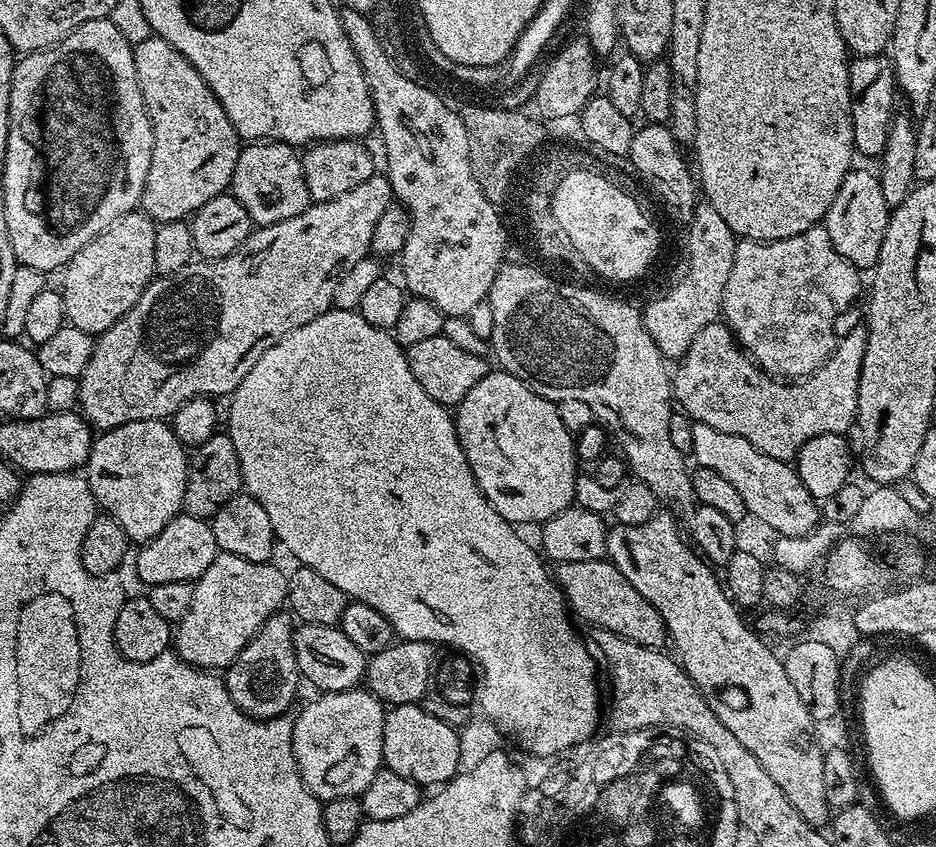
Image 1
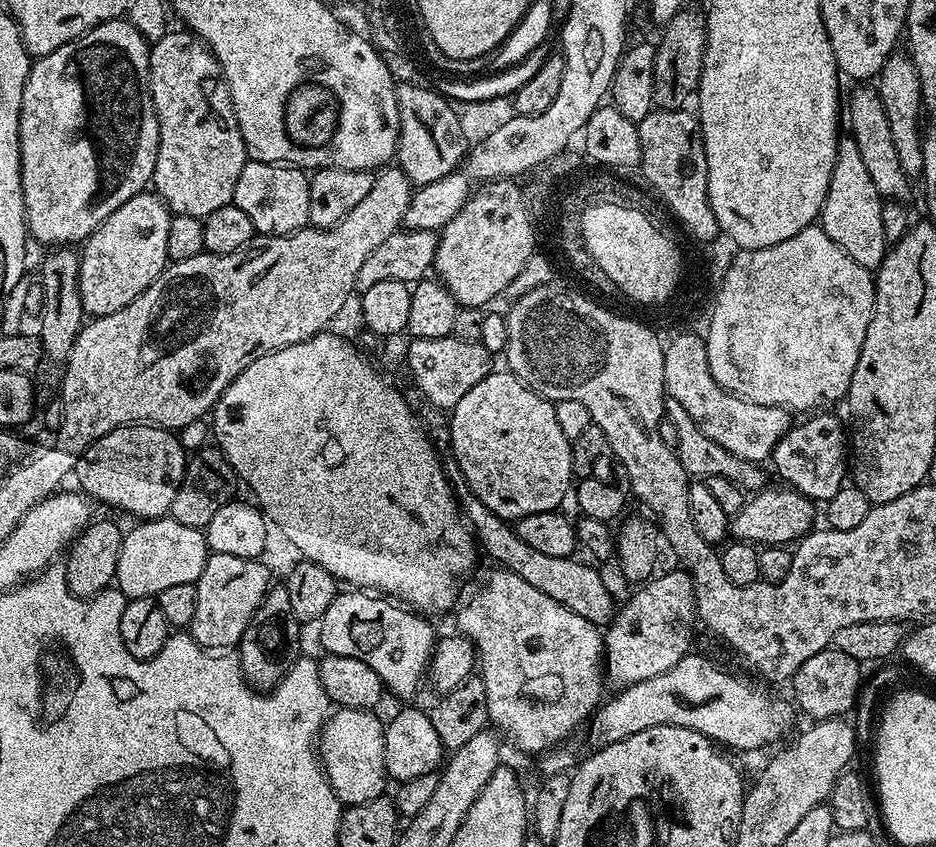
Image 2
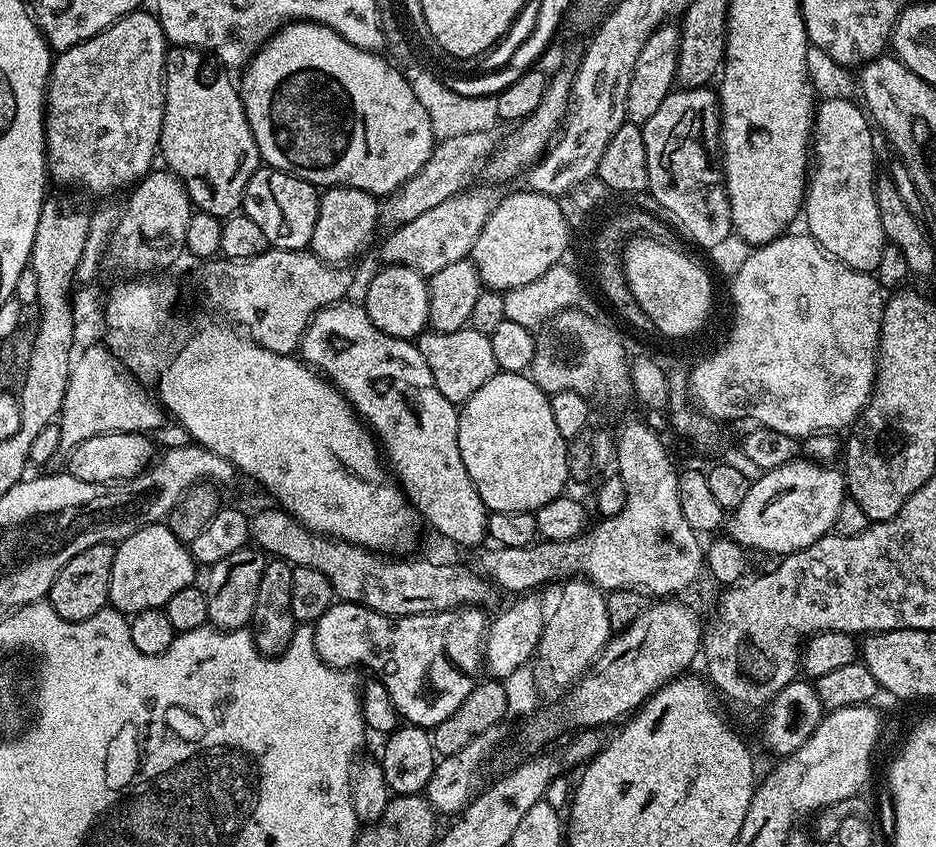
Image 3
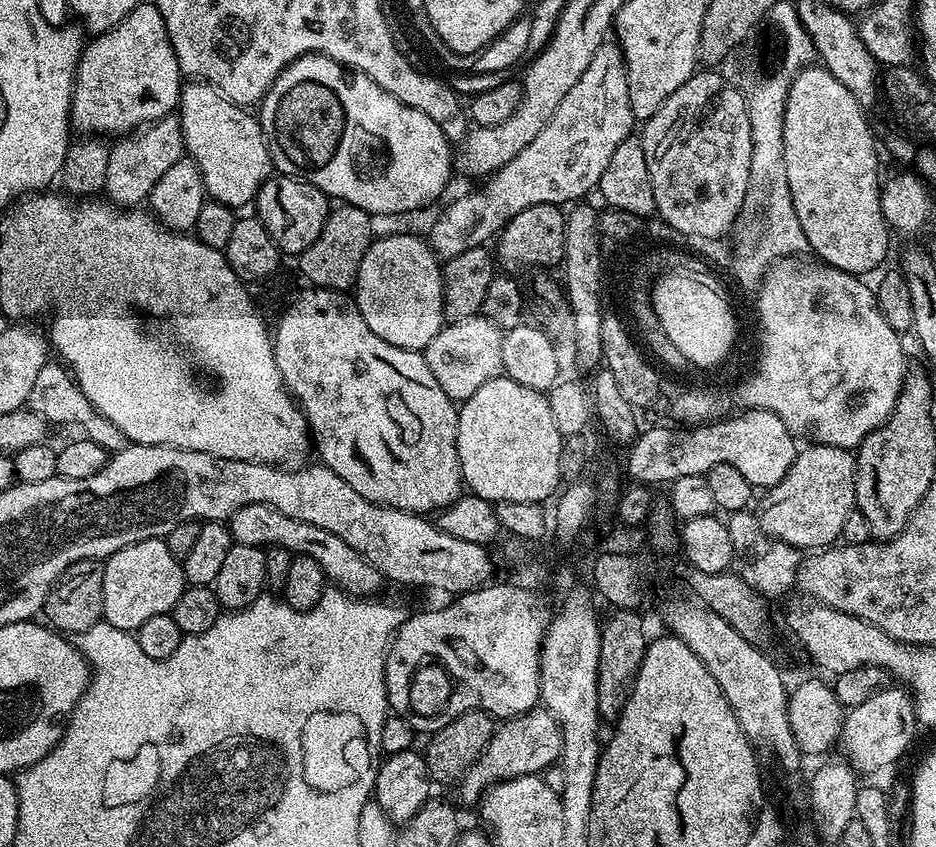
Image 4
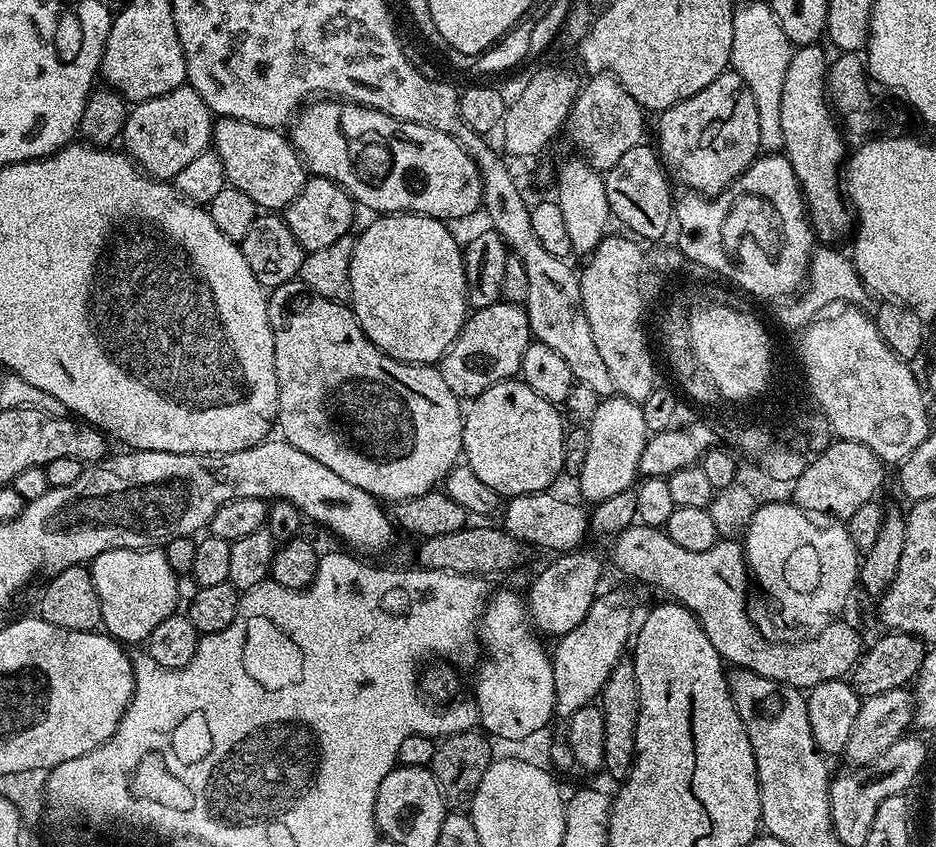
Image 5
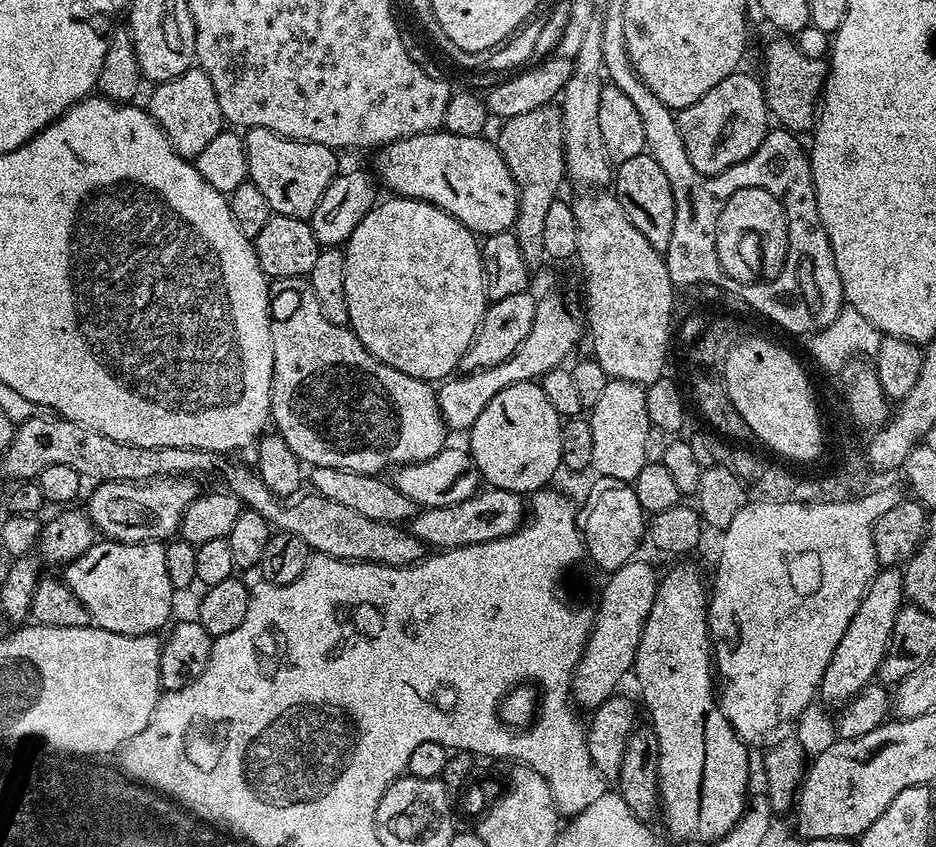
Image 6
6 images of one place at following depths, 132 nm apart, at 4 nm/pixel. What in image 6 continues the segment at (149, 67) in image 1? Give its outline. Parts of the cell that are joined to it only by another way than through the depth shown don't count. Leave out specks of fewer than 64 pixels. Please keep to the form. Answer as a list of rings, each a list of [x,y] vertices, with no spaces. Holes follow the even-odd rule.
[[[249,128],[243,133],[248,180],[262,190],[266,202],[270,202],[277,216],[293,216],[308,220],[314,214],[314,206],[326,194],[326,186],[338,175],[337,153],[325,144],[311,144],[305,140],[291,140],[279,136],[268,128]]]

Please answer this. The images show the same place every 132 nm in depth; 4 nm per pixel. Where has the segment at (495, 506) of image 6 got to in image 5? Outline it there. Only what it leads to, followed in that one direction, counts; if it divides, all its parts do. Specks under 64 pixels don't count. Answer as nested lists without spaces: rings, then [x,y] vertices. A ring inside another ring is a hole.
[[[545,490],[511,497],[502,508],[504,531],[511,534],[515,540],[521,540],[525,546],[532,547],[533,544],[536,548],[545,548],[552,552],[551,554],[577,551],[583,545],[580,543],[590,536],[589,513],[554,493],[555,491]]]

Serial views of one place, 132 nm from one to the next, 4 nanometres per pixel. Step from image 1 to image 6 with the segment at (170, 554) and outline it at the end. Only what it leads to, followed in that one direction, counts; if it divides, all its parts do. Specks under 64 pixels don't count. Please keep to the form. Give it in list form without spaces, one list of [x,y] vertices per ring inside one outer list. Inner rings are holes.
[[[104,538],[92,544],[90,550],[86,550],[86,554],[72,561],[63,572],[64,583],[70,586],[70,590],[74,590],[82,606],[86,606],[88,619],[97,628],[105,628],[127,636],[147,636],[159,633],[159,628],[163,629],[169,623],[168,615],[172,612],[174,589],[170,582],[170,574],[166,574],[166,554],[163,543],[124,544],[120,540]]]

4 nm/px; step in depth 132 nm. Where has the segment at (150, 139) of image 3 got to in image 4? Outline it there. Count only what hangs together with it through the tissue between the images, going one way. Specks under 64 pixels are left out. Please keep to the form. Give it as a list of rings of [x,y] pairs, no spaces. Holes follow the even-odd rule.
[[[140,3],[137,8],[130,10],[130,14],[126,14],[126,18],[122,18],[122,22],[110,30],[93,35],[91,39],[81,51],[80,61],[76,64],[76,81],[72,83],[70,124],[75,131],[76,128],[80,131],[77,133],[120,138],[177,111],[182,73],[170,42],[170,34],[166,30],[166,22],[162,22],[162,14],[156,9],[155,3]]]

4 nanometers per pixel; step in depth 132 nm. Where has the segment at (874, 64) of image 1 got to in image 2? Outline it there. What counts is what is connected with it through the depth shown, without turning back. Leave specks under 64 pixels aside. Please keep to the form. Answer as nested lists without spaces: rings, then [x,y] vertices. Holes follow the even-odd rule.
[[[856,86],[852,97],[846,100],[846,124],[852,127],[850,139],[858,142],[858,150],[870,178],[874,182],[874,190],[885,201],[907,201],[913,186],[907,174],[903,172],[901,161],[898,159],[897,147],[894,146],[893,135],[890,134],[890,122],[883,108],[882,98],[877,89],[872,86]]]

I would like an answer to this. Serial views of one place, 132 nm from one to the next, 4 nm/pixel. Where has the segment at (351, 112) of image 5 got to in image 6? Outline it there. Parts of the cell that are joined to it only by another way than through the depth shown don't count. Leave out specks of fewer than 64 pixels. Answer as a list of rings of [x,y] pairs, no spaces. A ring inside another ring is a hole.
[[[443,130],[407,136],[392,144],[383,145],[375,153],[375,156],[377,155],[375,175],[383,187],[385,184],[392,191],[389,193],[400,198],[424,200],[427,204],[433,204],[443,212],[450,213],[474,234],[485,237],[495,232],[506,232],[515,225],[520,195],[516,193],[516,183],[502,158],[499,147],[493,141],[491,144],[484,139],[483,135],[459,136]]]

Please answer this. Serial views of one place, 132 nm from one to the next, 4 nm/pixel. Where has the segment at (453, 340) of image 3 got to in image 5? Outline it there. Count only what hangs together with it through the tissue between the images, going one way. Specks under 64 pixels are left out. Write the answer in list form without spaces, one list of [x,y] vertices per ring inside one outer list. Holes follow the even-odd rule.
[[[501,302],[475,309],[464,321],[450,350],[446,350],[444,357],[438,361],[442,382],[446,382],[446,386],[450,386],[452,393],[461,401],[471,402],[490,390],[490,386],[519,377],[522,354],[526,354],[533,340],[527,307]]]

